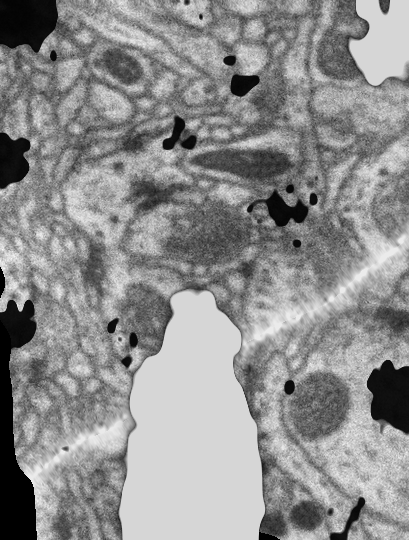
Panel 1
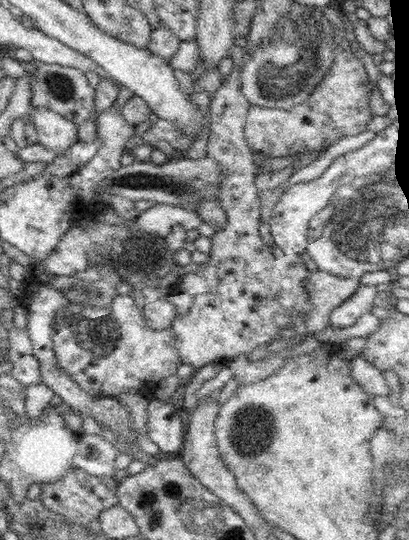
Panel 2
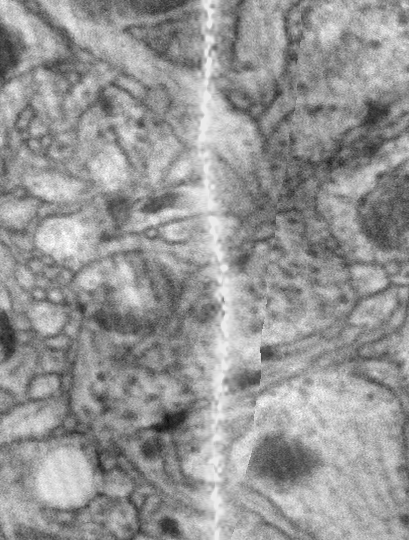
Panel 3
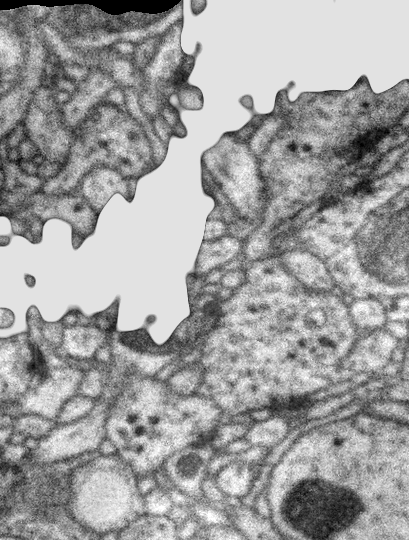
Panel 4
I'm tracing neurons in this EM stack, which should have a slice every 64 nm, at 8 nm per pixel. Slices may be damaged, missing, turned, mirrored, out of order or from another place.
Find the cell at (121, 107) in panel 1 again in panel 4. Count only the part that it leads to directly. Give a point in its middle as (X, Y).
(106, 190)

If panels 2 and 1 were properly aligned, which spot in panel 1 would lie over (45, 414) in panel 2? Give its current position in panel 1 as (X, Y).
(99, 406)

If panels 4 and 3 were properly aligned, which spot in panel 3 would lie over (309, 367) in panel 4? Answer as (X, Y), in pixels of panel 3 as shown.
(280, 320)

